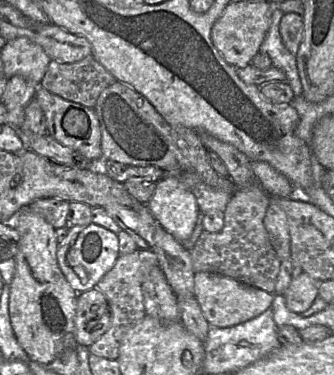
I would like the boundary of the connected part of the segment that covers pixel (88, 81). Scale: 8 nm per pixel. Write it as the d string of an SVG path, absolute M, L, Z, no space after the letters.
M90 55L75 63L51 61L40 87L66 100L95 108L101 93L116 81Z

